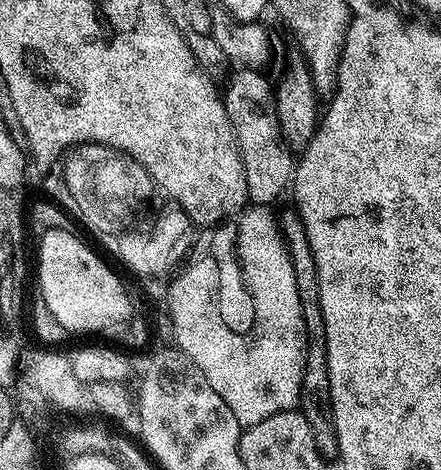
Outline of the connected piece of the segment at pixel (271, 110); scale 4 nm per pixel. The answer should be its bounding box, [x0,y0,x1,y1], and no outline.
[222,67,294,206]

